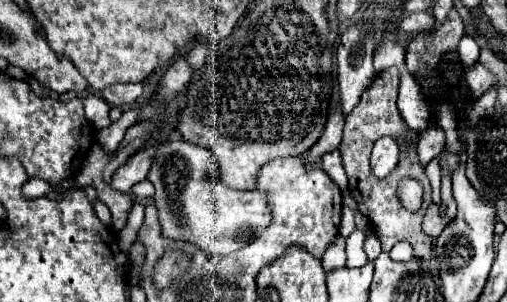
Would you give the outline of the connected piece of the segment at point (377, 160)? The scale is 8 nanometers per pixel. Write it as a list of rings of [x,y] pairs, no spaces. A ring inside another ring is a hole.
[[[383,136],[373,144],[373,154],[371,154],[371,170],[377,178],[389,176],[397,164],[399,164],[399,154],[401,148],[397,148],[397,140],[391,136]]]

